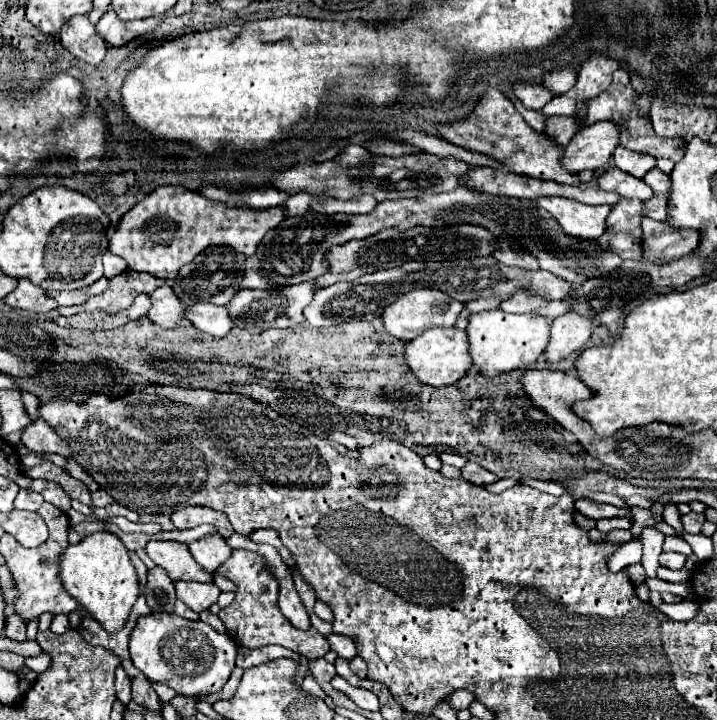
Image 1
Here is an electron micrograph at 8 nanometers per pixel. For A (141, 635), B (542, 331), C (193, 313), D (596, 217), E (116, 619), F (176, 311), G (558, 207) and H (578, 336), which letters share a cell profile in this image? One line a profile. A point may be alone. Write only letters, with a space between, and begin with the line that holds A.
A
B
C
D G
E
F
H

